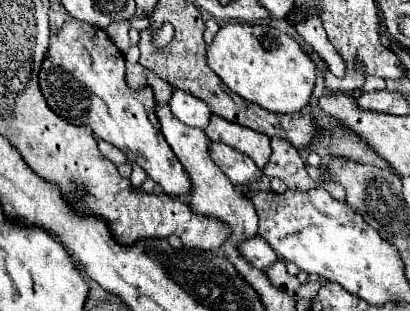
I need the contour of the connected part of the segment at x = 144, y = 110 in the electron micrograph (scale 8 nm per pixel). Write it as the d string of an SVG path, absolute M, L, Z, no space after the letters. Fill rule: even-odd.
M69 19L59 33L51 35L49 51L43 61L41 91L47 105L65 121L73 125L87 125L97 139L109 141L119 147L131 163L137 163L147 175L163 187L167 195L185 195L191 191L189 175L169 149L169 143L161 135L155 117L153 89L131 89L125 81L125 57L115 49L103 29Z

